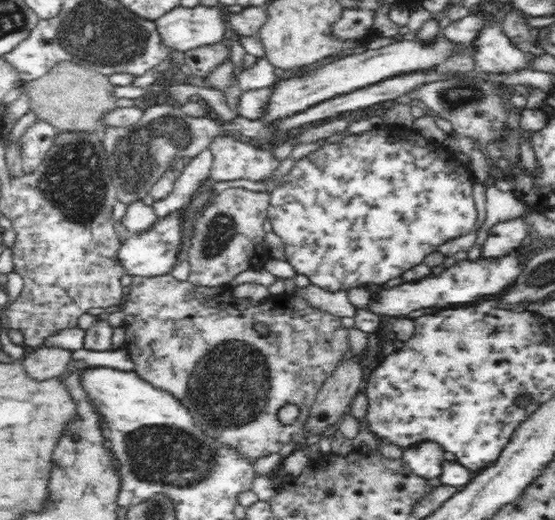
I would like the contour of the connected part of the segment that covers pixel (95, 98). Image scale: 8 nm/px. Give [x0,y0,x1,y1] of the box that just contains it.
[22,62,119,136]

